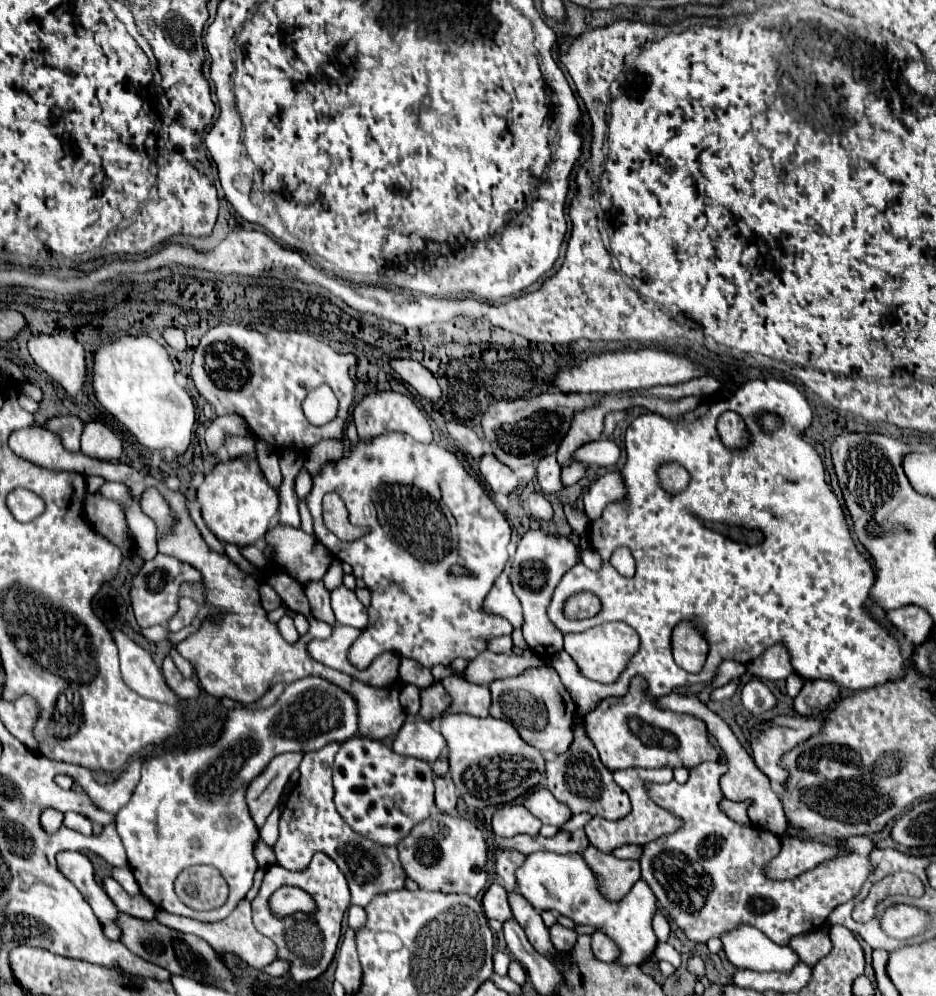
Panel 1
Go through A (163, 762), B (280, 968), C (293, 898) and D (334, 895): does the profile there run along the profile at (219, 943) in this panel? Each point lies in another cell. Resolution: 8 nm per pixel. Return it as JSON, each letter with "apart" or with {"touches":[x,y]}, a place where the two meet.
{"A":{"touches":[214,921]},"B":{"touches":[268,963]},"C":"apart","D":{"touches":[261,932]}}

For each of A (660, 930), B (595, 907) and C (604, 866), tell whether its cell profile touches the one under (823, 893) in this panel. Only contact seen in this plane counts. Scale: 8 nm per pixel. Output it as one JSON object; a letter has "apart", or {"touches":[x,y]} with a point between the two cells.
{"A":{"touches":[664,912]},"B":{"touches":[650,890]},"C":{"touches":[640,868]}}

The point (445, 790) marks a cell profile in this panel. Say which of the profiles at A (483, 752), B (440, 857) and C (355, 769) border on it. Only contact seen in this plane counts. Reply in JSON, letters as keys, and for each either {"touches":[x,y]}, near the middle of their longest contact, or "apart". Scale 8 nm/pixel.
{"A":{"touches":[454,786]},"B":{"touches":[445,811]},"C":{"touches":[434,790]}}

